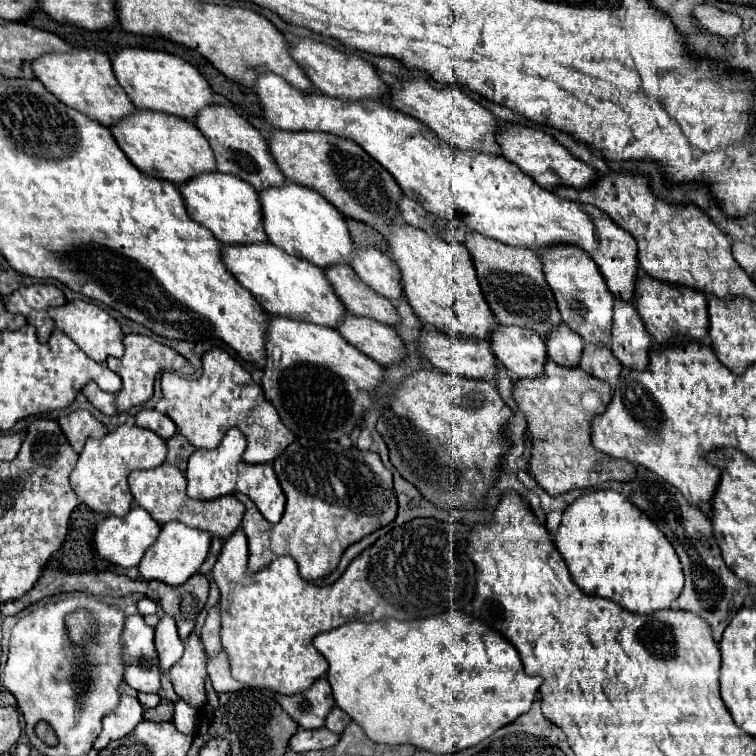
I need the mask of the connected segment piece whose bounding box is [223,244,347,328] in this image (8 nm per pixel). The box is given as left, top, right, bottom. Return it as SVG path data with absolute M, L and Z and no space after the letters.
M273 244L225 246L223 260L239 284L255 296L267 314L313 322L327 328L337 328L341 324L341 318L347 314L343 302L337 298L321 268L309 264L307 260L293 258Z

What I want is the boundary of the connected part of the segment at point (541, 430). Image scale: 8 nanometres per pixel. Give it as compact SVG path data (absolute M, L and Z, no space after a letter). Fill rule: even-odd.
M547 360L545 374L541 378L535 378L535 380L525 378L525 380L513 382L513 396L515 396L517 406L525 414L527 430L533 436L531 476L545 492L549 492L551 496L559 496L569 490L591 488L591 486L597 486L599 482L607 482L607 480L615 480L615 482L633 482L635 480L637 472L635 472L633 464L629 464L625 460L613 460L613 458L605 456L603 452L593 452L593 446L591 446L591 436L589 436L591 420L597 418L609 406L609 400L613 396L609 384L597 380L595 376L587 374L581 368L563 368L563 366L555 364L553 360Z

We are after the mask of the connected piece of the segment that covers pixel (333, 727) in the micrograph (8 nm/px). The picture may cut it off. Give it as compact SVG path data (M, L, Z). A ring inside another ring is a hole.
M335 706L335 708L329 712L329 716L327 716L325 728L329 728L329 730L335 732L335 734L341 734L349 722L351 722L351 718L349 718L341 708Z

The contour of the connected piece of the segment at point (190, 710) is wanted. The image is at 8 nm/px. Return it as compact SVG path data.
M179 700L175 704L175 716L173 716L175 726L185 732L185 734L195 734L197 726L199 726L199 718L197 718L197 710L193 706L189 706L185 700Z

